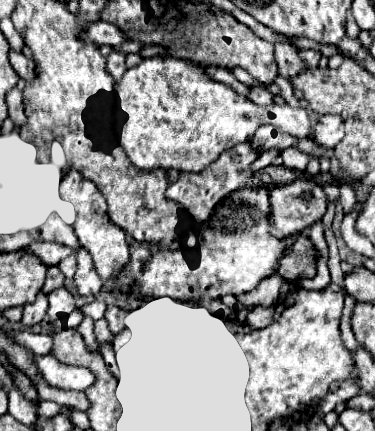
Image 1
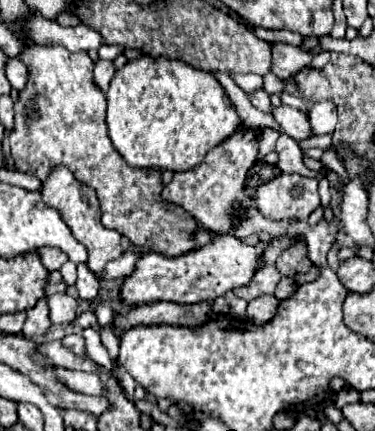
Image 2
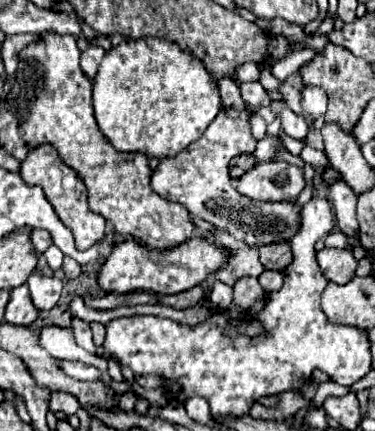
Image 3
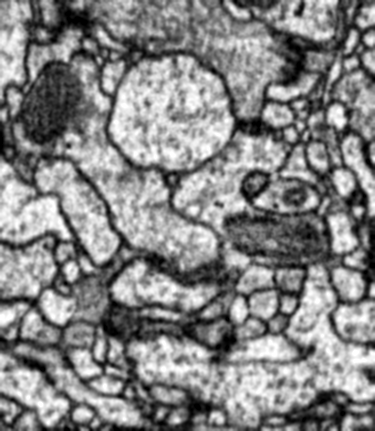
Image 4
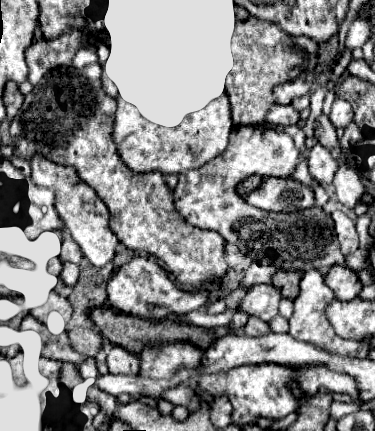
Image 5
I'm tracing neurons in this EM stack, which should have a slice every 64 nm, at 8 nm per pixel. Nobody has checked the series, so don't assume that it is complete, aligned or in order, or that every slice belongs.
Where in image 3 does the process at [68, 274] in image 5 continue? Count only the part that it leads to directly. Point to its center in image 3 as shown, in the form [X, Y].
[55, 257]

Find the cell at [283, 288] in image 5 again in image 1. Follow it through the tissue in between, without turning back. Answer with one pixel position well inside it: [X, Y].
[300, 263]

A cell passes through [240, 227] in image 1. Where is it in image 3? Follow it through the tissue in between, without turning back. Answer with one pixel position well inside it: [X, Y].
[130, 267]

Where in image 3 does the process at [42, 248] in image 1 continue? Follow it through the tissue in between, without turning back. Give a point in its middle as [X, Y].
[42, 240]

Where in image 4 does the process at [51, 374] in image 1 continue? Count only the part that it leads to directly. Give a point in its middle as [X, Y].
[109, 386]

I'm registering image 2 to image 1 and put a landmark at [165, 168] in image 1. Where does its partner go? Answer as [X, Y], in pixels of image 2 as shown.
[159, 168]

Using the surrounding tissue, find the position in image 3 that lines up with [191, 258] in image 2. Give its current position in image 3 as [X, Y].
[176, 244]

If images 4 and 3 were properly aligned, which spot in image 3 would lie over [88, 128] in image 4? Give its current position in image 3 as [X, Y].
[68, 114]

